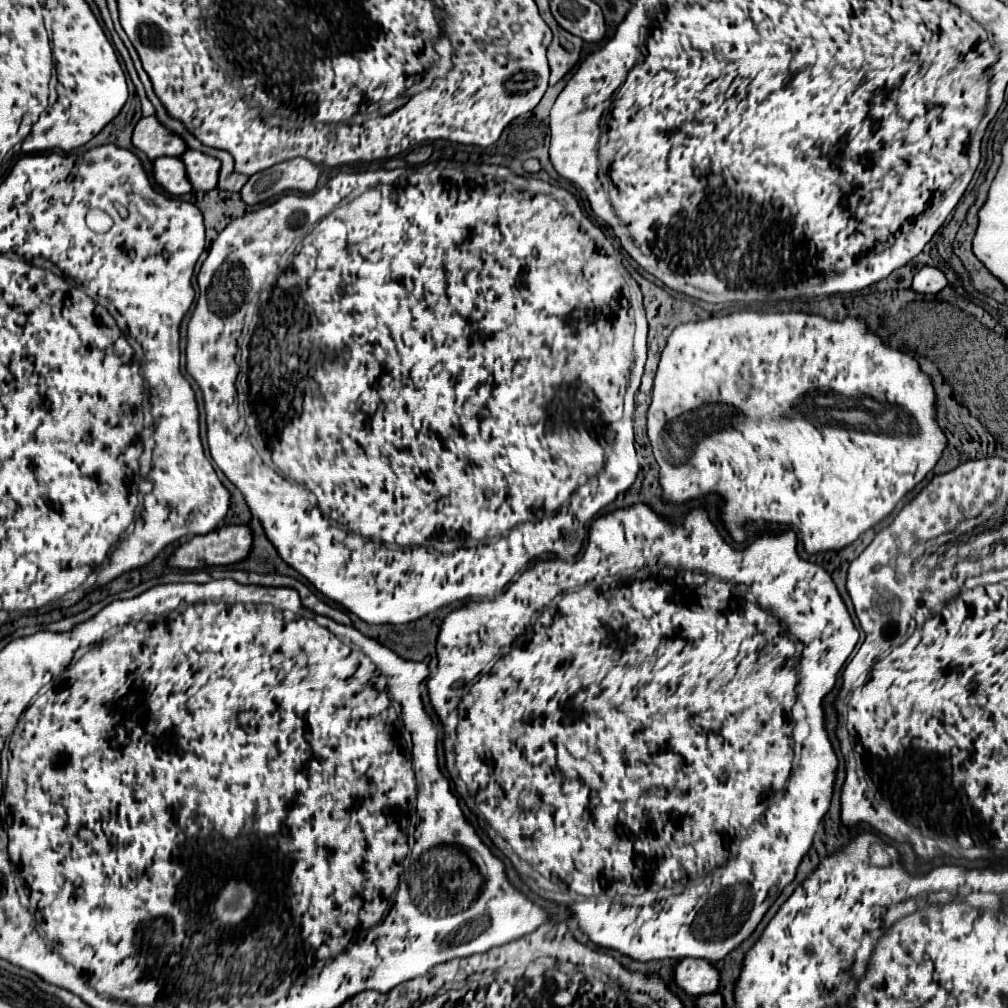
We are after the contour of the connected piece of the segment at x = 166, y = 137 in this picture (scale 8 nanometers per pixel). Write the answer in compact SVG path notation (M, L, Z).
M155 115L139 119L139 123L133 129L131 141L149 159L157 159L163 155L179 157L187 149L183 139L177 139L177 135L169 135L165 129L161 129Z

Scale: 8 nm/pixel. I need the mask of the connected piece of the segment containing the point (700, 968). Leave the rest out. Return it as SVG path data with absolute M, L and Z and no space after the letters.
M681 959L675 967L675 985L689 995L707 995L717 991L719 973L705 959Z

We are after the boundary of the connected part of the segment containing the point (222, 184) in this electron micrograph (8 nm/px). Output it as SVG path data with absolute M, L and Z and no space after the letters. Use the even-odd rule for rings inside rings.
M201 145L201 153L205 155L211 155L215 159L221 161L221 171L219 171L219 189L223 191L241 191L241 187L247 183L249 177L245 175L237 175L235 169L233 169L233 157L225 151L219 151L219 149L211 149L211 147L205 147Z

